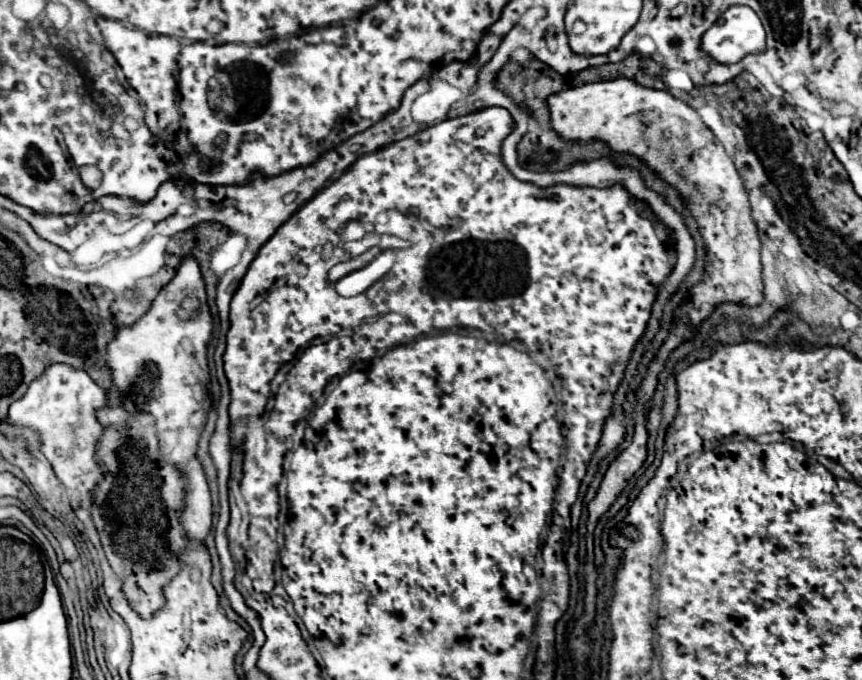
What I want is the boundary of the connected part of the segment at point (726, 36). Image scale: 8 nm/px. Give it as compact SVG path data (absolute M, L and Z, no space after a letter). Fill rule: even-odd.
M734 5L734 7L726 9L718 17L718 21L702 35L700 49L712 61L718 61L720 65L734 65L734 63L742 61L746 55L758 55L758 53L762 53L762 49L766 49L764 41L766 41L766 33L764 33L764 27L762 27L760 19L758 19L758 15L750 7Z

